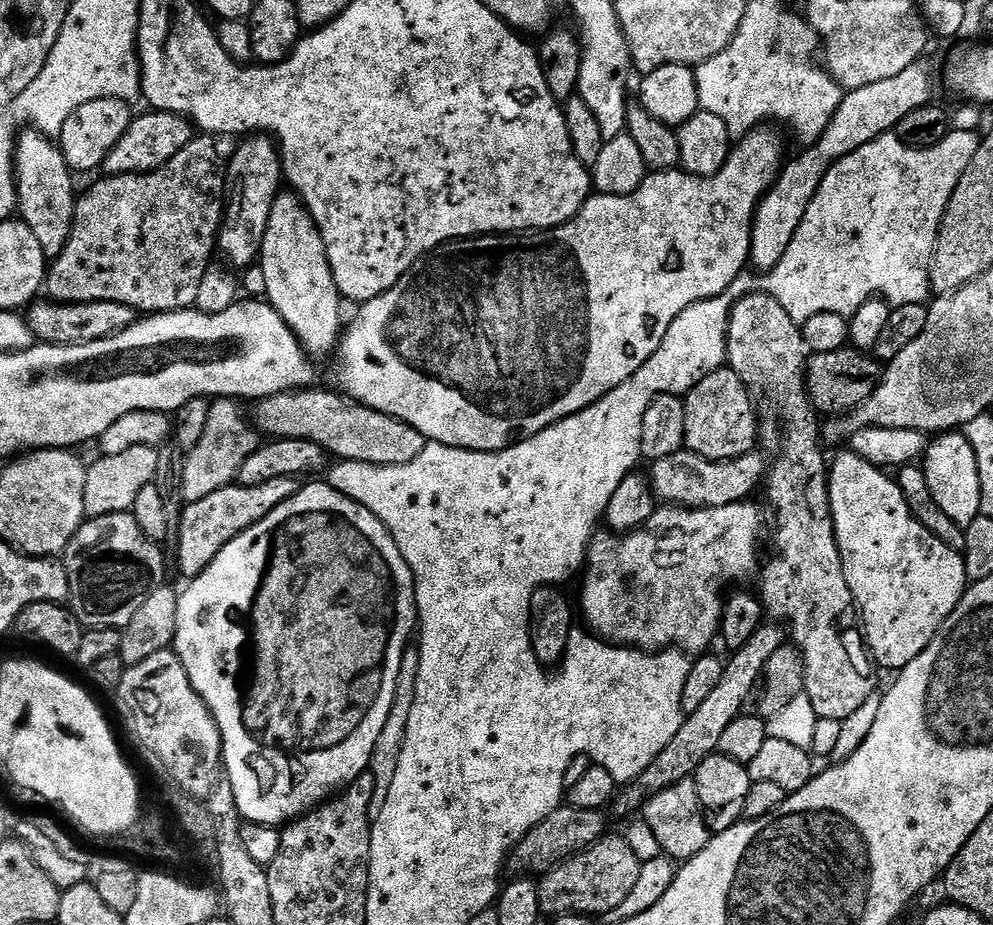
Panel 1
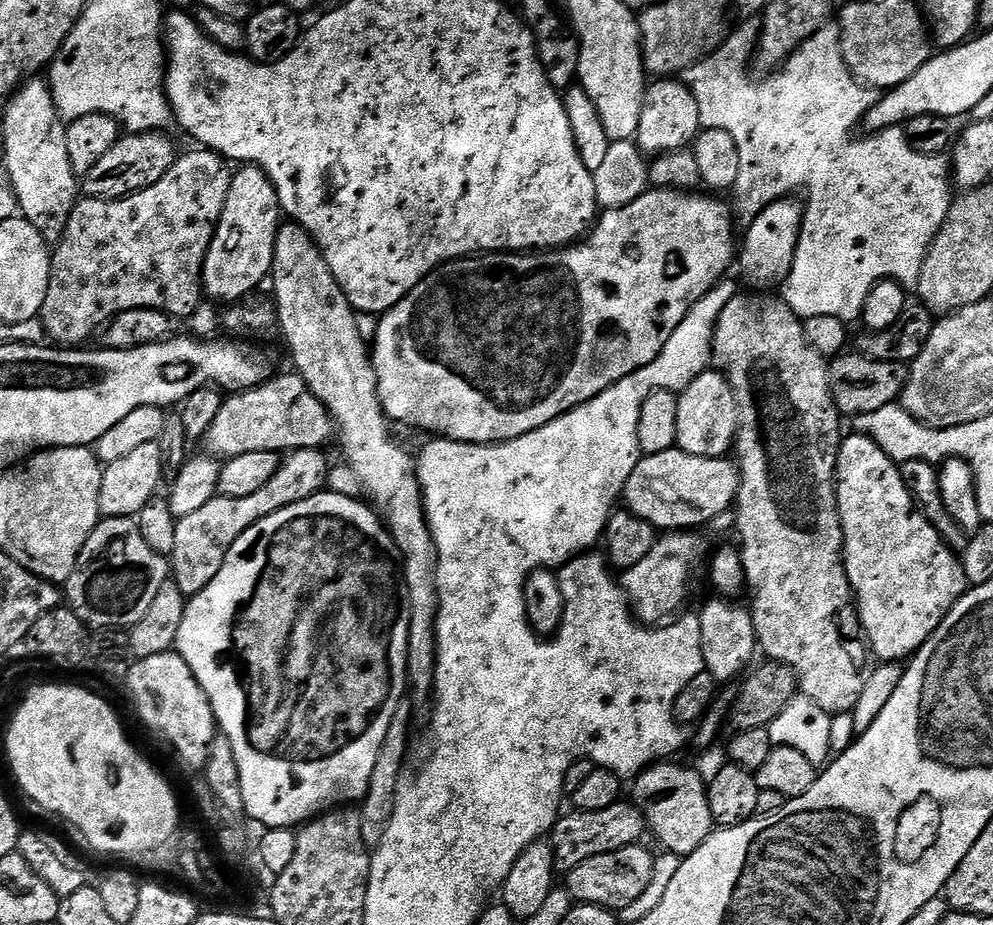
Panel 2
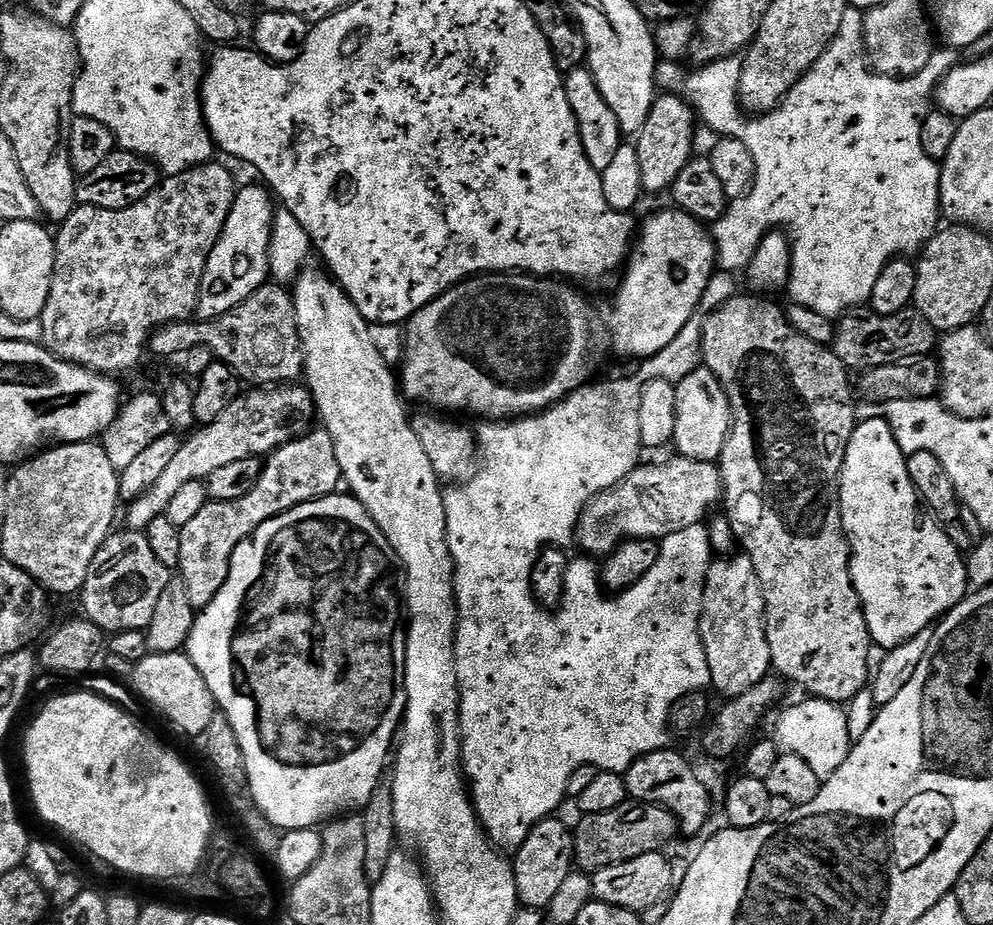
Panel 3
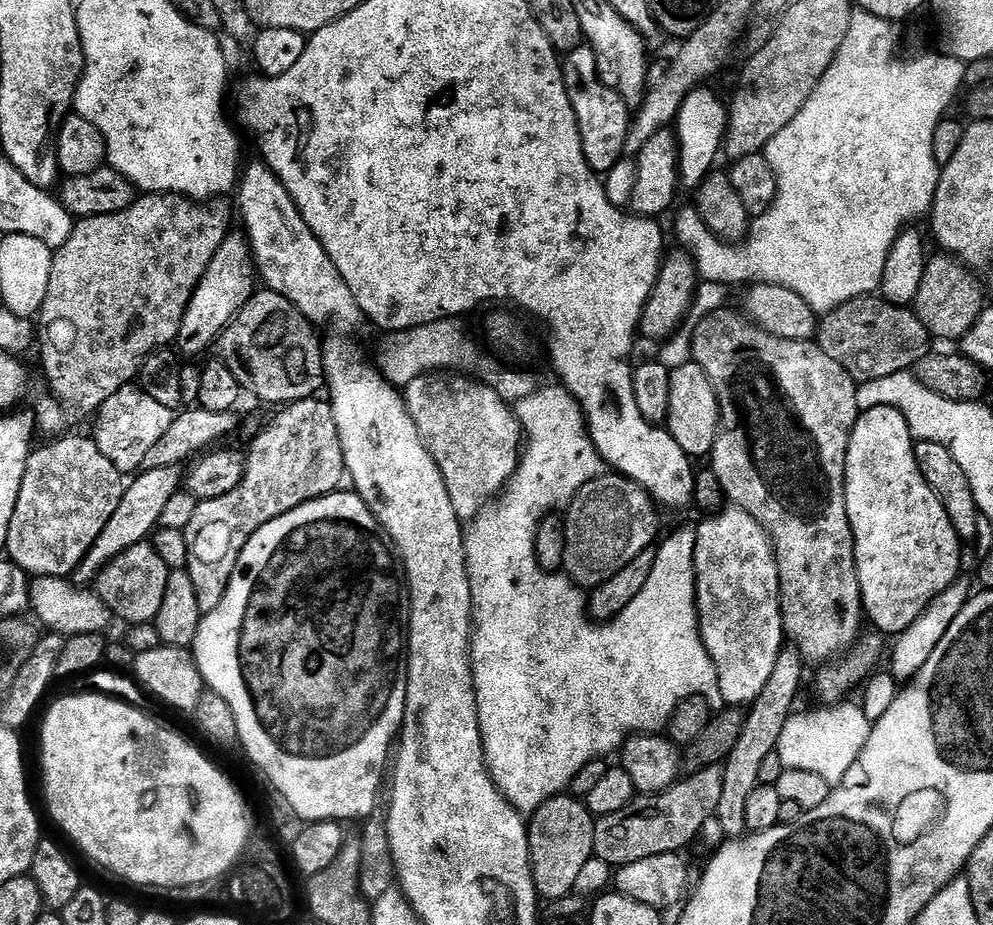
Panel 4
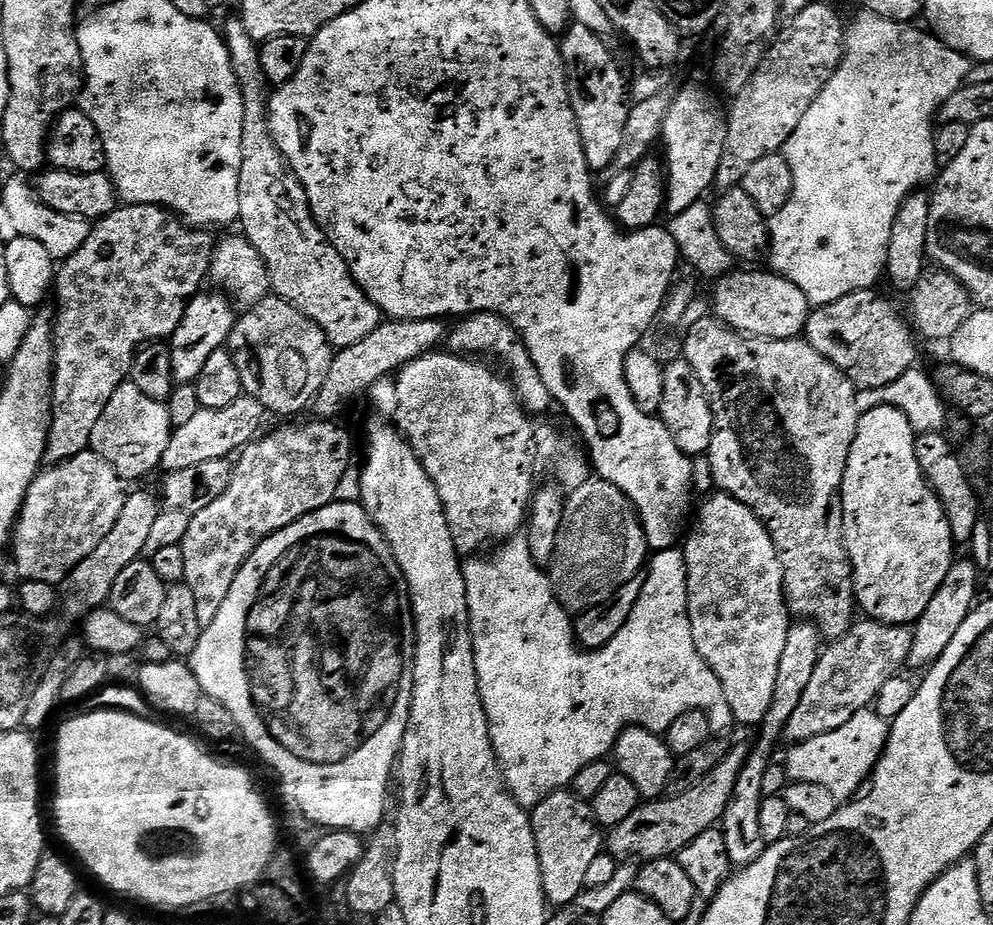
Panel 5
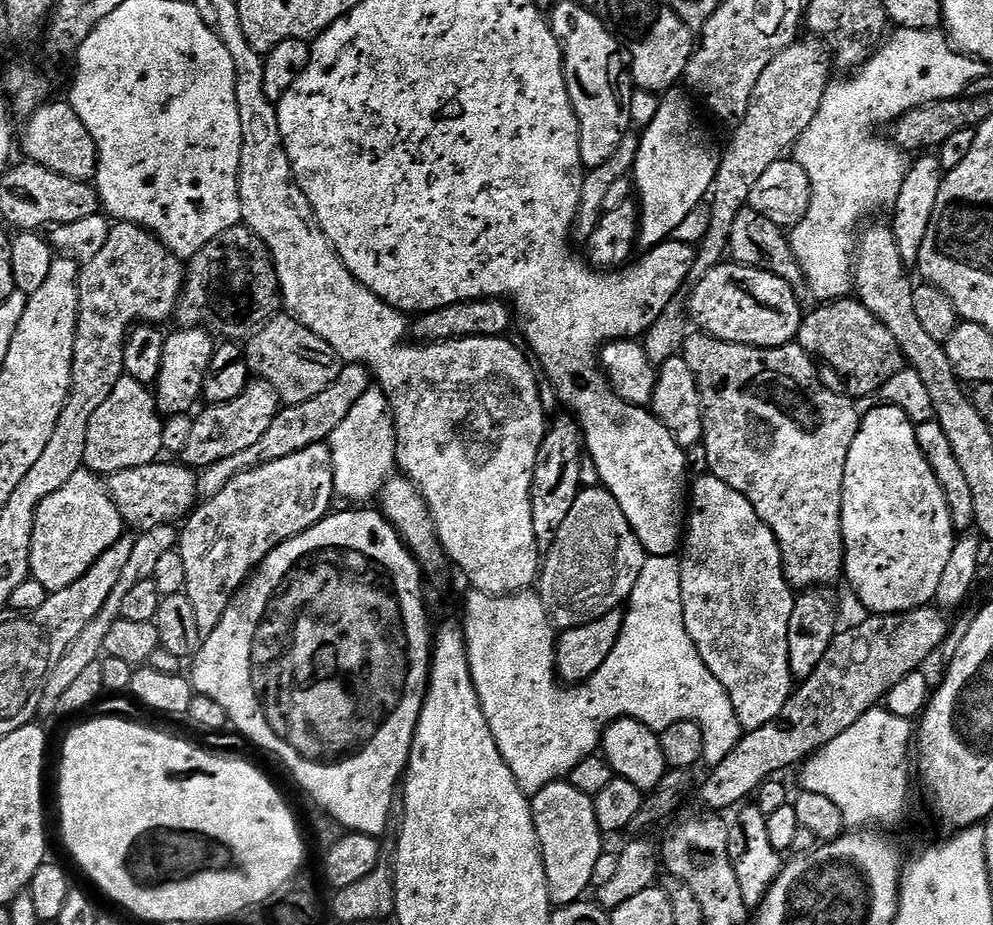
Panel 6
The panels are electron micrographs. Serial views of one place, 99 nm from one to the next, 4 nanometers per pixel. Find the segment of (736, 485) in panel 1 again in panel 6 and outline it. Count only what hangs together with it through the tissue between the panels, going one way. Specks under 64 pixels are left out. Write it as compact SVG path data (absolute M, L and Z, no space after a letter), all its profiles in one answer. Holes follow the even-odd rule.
M603 486L585 487L577 495L577 500L566 514L561 529L555 532L551 541L552 549L546 552L546 572L552 575L552 596L560 608L565 608L577 621L597 620L608 612L617 611L620 603L631 597L635 584L644 569L646 553L644 543L630 526L622 506L612 493Z

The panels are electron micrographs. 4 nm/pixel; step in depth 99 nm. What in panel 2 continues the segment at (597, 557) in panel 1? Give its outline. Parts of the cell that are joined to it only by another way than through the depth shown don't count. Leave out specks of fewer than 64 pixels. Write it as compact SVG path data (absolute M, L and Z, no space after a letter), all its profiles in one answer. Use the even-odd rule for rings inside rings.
M692 530L665 531L663 533L663 535L661 535L659 537L659 539L657 539L656 545L654 546L654 548L652 550L650 550L650 554L646 554L646 558L642 558L642 562L638 562L638 566L630 566L629 568L623 569L622 576L624 576L624 580L622 579L622 589L623 589L625 596L627 596L627 598L628 598L629 605L630 605L636 619L639 620L641 624L643 624L645 626L663 625L665 623L665 621L667 621L669 618L675 617L677 615L677 613L679 613L681 611L681 609L679 610L679 608L682 607L683 604L687 602L688 587L690 587L692 584L692 575L695 574L696 567L698 567L699 564L702 562L704 564L705 560L706 560L706 554L705 554L705 558L704 558L704 540L702 537L696 536L696 535L700 535L700 534L697 534L695 531L692 531Z

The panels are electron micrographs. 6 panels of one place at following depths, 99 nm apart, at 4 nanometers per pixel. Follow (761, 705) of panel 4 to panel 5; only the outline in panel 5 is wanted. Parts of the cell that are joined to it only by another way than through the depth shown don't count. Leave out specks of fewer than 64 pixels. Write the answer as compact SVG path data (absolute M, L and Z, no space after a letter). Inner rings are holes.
M796 622L789 627L786 634L786 646L782 649L782 662L778 662L778 682L774 686L774 702L770 702L770 710L766 710L763 723L759 725L760 741L757 742L756 749L745 755L744 763L740 766L740 773L732 791L732 797L724 811L722 831L726 838L726 854L732 859L733 865L747 866L753 864L764 853L766 845L762 838L762 826L758 826L758 810L765 798L762 794L762 778L766 775L768 765L773 759L772 747L778 742L781 743L784 727L790 722L790 716L794 713L794 710L797 710L798 702L801 701L802 694L805 693L806 686L809 685L810 678L813 677L814 668L819 662L821 653L822 637L819 628L815 624Z

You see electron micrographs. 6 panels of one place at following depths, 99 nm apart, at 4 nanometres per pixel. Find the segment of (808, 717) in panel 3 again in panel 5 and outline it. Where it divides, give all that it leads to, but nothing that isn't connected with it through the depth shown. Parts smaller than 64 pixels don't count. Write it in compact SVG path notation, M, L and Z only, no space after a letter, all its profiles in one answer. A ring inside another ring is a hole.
M871 707L864 708L838 730L830 730L829 733L820 734L808 741L793 743L788 748L790 750L788 760L786 759L788 779L792 782L814 782L814 786L826 786L826 790L830 790L837 801L847 802L861 791L862 785L871 777L884 747L888 745L889 731L889 721L882 719Z

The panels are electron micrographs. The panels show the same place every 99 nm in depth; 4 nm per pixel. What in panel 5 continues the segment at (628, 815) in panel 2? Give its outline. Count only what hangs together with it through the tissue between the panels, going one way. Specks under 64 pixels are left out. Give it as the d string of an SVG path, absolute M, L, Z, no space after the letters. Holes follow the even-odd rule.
M729 747L728 755L702 782L690 790L665 795L641 803L639 808L630 814L630 818L618 822L618 826L607 829L606 852L618 862L647 862L675 857L683 848L690 846L698 834L717 827L723 821L724 811L732 797L740 766L744 763L745 749Z

